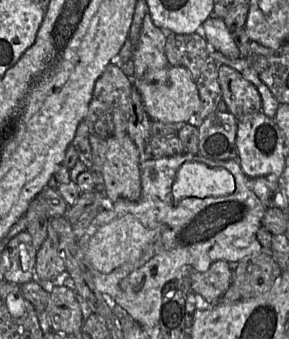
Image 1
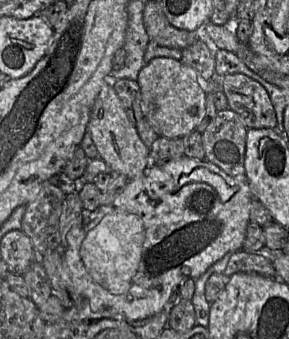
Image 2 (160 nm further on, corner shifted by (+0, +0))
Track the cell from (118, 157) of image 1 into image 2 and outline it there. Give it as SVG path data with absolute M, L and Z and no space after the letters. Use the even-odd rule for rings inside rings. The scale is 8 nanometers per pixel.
M112 81L102 86L91 109L87 130L91 133L99 157L110 167L111 173L123 174L129 180L136 179L151 162L150 150L140 138L136 125L129 119Z

